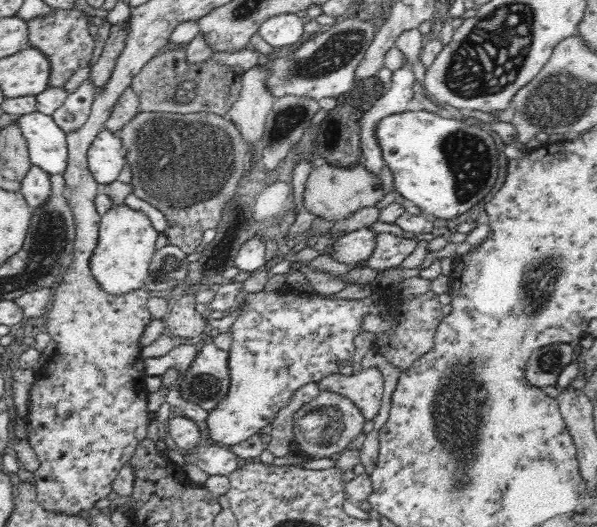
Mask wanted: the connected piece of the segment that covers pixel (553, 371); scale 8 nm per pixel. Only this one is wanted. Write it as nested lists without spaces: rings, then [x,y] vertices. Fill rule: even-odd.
[[[555,343],[534,350],[525,367],[526,381],[533,387],[557,387],[557,378],[565,366],[575,361],[573,344]]]

